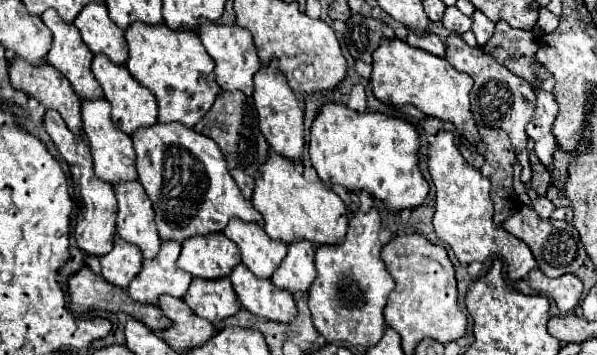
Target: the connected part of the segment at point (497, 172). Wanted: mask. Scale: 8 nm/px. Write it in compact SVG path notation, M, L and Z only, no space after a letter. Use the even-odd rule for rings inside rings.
M481 128L479 132L481 144L477 146L477 150L485 158L481 174L491 180L495 222L503 224L521 208L519 198L513 190L513 166L517 162L517 156L507 132L503 132L501 128Z

